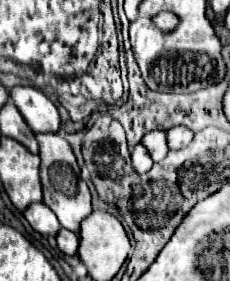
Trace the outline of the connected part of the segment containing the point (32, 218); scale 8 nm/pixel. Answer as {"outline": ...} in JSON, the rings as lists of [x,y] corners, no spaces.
{"outline":[[[33,203],[33,205],[29,205],[23,215],[29,221],[29,225],[37,233],[41,233],[45,237],[55,237],[59,233],[59,229],[61,229],[61,223],[57,221],[55,213],[45,203]]]}

